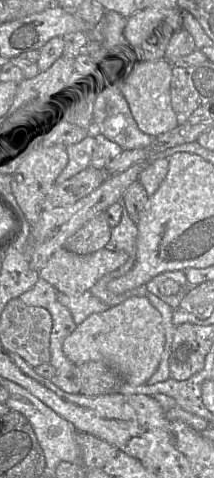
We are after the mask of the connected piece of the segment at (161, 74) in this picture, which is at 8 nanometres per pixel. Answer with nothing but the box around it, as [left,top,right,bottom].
[118,59,178,137]

